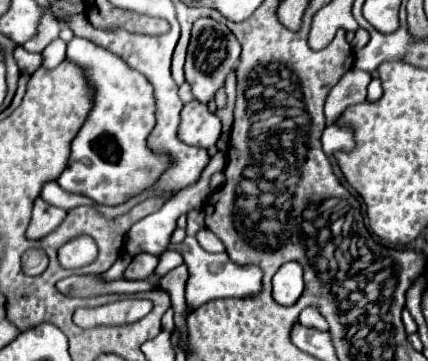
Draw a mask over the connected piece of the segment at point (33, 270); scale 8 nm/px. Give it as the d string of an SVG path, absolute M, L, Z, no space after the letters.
M29 249L22 256L23 272L29 276L37 276L43 273L48 263L48 257L42 249Z

